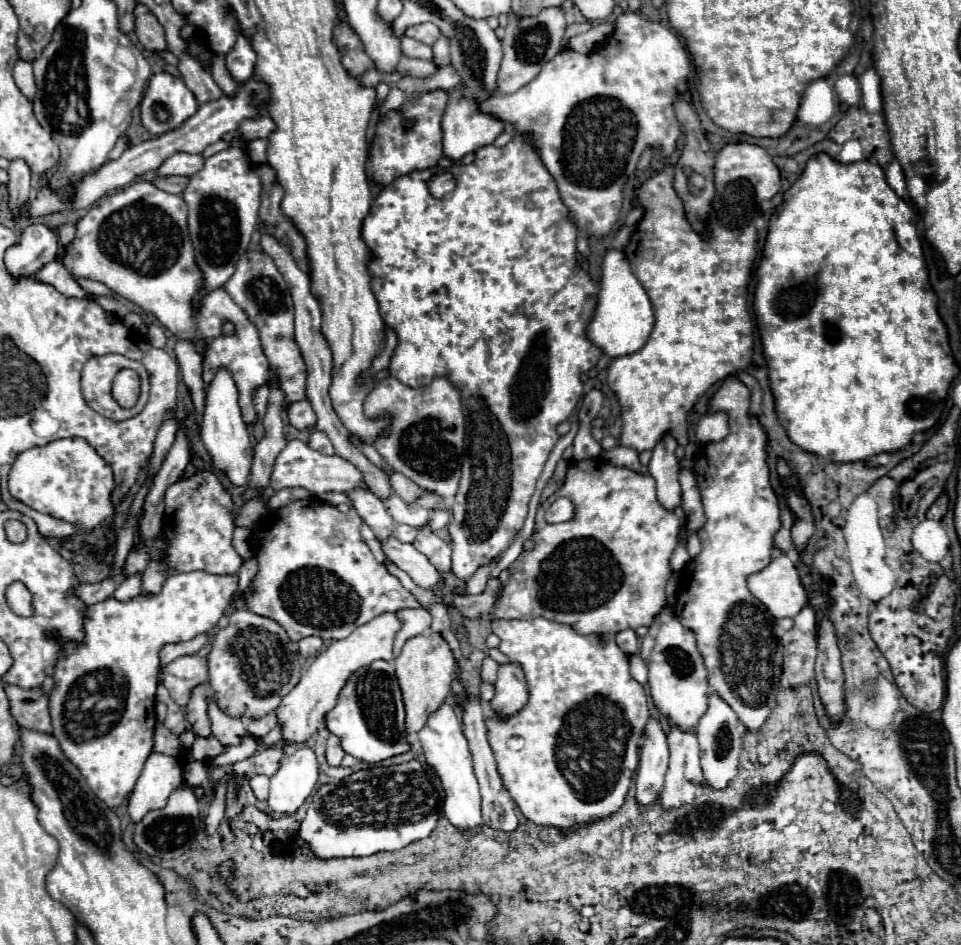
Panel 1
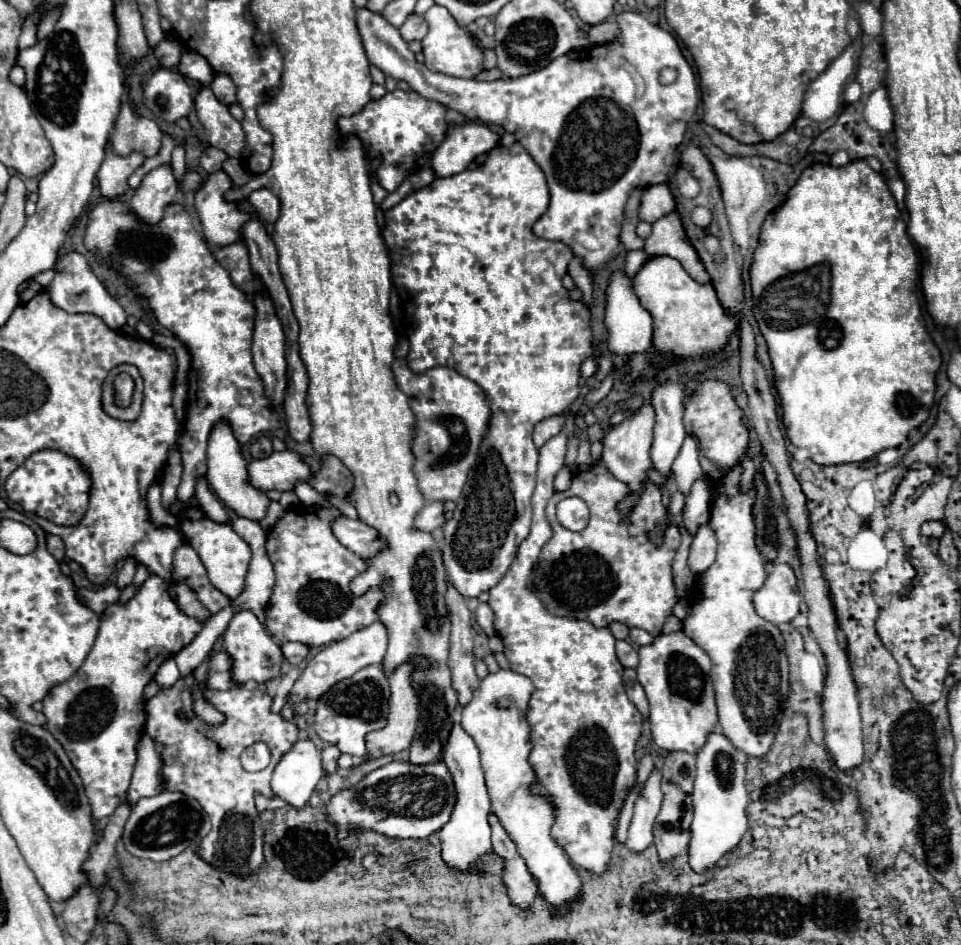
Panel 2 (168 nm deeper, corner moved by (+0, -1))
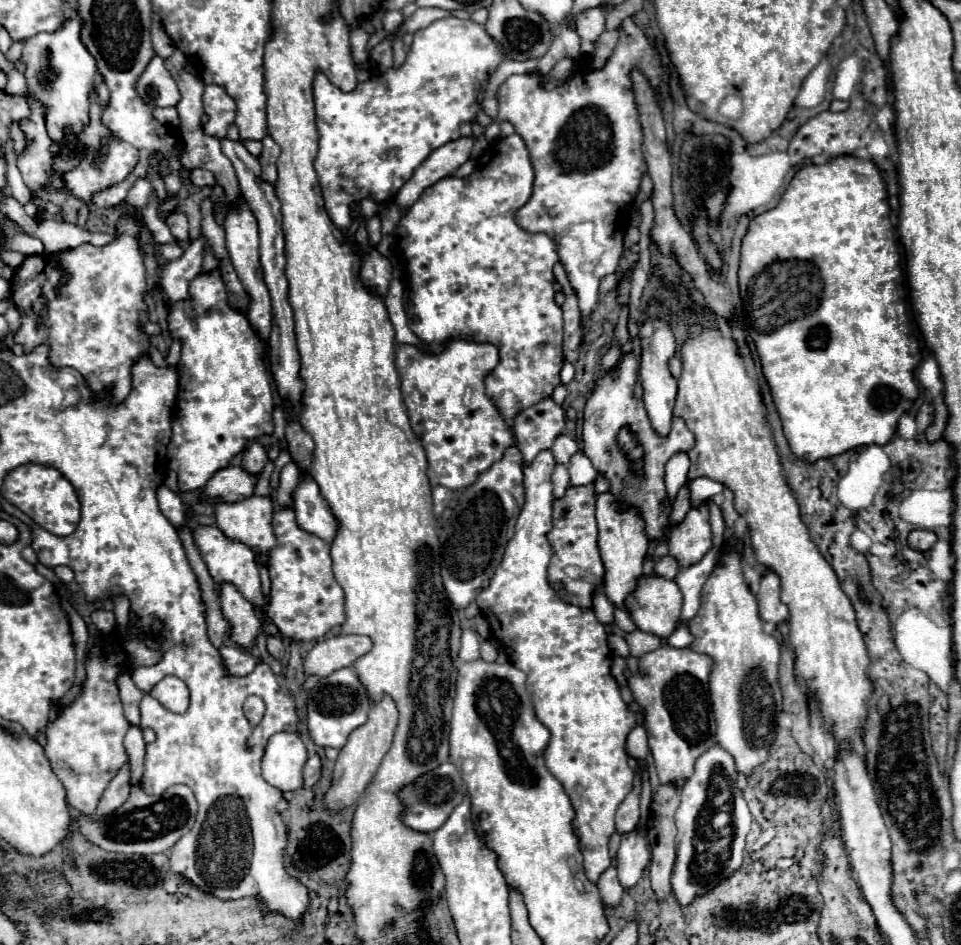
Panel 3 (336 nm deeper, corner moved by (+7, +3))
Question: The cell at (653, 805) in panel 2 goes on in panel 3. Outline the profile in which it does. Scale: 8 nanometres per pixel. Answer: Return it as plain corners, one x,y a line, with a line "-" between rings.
634,828
632,832
622,834
622,844
616,860
620,884
624,888
632,888
642,878
642,872
650,862
650,844
646,838
646,830

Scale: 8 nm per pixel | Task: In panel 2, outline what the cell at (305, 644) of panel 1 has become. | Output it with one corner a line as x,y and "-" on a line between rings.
285,642
285,644
281,646
281,652
283,652
283,656
285,656
285,660
287,660
289,664
299,664
299,662
303,662
305,656
309,654
309,648
303,646
303,644
299,644
299,642

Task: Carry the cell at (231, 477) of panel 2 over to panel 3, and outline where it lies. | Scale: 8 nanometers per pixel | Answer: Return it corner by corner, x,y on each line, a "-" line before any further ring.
250,496
244,502
216,502
216,524
218,528
232,540
244,542
250,546
254,552
260,552
260,560
268,562
268,550
274,548
276,538
270,526
272,514
274,514
274,504
270,496

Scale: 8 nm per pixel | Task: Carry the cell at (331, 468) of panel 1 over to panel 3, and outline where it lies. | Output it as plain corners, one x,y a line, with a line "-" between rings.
226,466
208,480
204,496
212,502
238,502
252,496
258,480
260,474
250,474
242,466

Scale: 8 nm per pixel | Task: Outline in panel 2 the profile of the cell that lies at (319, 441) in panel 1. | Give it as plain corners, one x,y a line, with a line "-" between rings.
325,456
321,458
319,474
313,476
309,482
317,492
329,492
343,500
349,500
347,494
353,486
353,476
335,456

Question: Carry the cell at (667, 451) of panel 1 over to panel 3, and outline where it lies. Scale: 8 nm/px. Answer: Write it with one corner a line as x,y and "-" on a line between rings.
660,320
644,322
644,326
640,328
638,334
642,338
642,364
640,364
640,384
644,388
642,402
644,402
644,408
646,408
646,414
648,414
648,420
652,424
652,428
658,432
658,436
664,438
664,436
670,434
672,408
674,408
676,390
678,390
676,378
668,370
668,360
676,352
676,342
674,342
672,330

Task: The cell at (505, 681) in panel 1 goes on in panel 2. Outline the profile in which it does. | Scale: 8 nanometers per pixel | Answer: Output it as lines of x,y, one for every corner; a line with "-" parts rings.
499,670
495,674
487,674
483,680
479,680
479,686
473,690
471,702
463,708
461,728
475,740
475,744
481,752
481,766
483,766
483,772
485,772
485,784
487,784
489,798
493,802
491,812
499,818
501,826
505,828
505,832
509,834
513,844
517,846
517,852
521,854
521,858
527,864
527,870
531,872
531,876
537,882
539,894
549,904
551,916
561,918
561,916
569,914
569,906
573,906
575,902
581,902
583,884
581,884
581,878
579,878
577,870
573,868
567,852
551,836
551,826
557,818
557,808
553,804
553,798
529,792
531,786
537,782
533,766
529,764
529,754
531,754
533,742
531,742
531,728
529,728
527,718
525,718
527,702
531,698
533,688
535,686
527,676
517,674
513,670

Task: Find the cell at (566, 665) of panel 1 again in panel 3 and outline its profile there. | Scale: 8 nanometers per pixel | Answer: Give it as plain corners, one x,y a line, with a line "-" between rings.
542,450
526,468
524,468
524,488
526,502
516,520
516,534
506,544
502,564
498,566
488,588
476,596
480,612
486,614
492,636
508,648
510,662
522,670
528,680
528,692
532,696
536,718
550,730
550,742
544,748
544,762
550,774
564,786
564,792
570,796
574,808
574,834
578,838
580,852
584,856
584,870
590,882
598,882
604,870
612,864
608,856
608,840
614,834
614,814
620,802
628,796
634,784
636,772
628,764
624,752
624,742
628,732
636,726
636,714
620,696
620,686
610,674
612,654
606,640
604,626
596,620
592,610
582,610
562,602
556,592
550,588
546,578
546,568
552,556
552,548
546,540
548,530
552,528
552,484
550,476
556,466
556,460
550,450

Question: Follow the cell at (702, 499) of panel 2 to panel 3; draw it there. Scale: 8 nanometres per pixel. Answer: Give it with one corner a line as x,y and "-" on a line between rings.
694,478
688,482
688,488
690,488
690,504
696,508
704,504
708,498
712,498
714,494
720,494
724,486
710,478

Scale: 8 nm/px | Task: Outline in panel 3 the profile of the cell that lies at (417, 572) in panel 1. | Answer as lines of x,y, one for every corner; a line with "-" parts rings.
306,478
298,484
294,492
294,512
298,526
322,540
332,542
338,534
338,520
332,516
328,502
322,498
318,484

